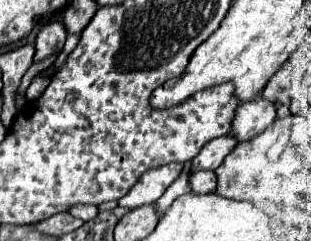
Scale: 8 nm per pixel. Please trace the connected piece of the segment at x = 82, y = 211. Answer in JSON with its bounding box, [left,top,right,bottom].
[69,205,97,221]

